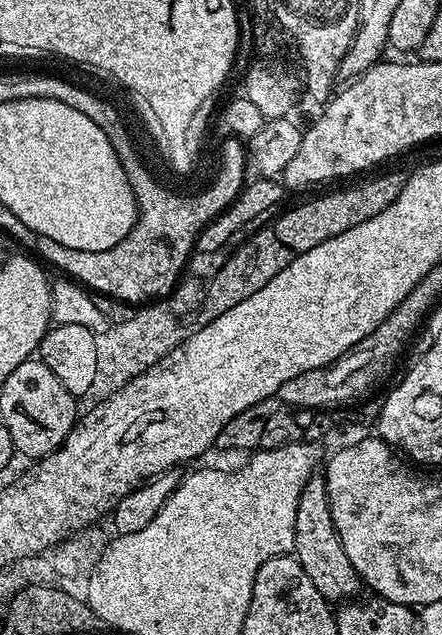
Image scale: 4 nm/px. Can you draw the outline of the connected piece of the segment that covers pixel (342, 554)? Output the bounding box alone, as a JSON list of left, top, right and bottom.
[293,476,364,603]

